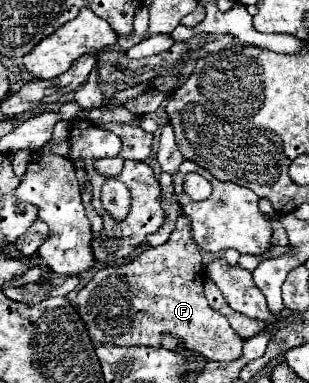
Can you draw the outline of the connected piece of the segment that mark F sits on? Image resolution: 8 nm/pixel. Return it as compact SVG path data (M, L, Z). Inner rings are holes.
M179 216L175 230L171 232L165 244L157 248L147 248L129 262L99 268L95 276L77 294L77 312L85 320L91 340L95 344L105 344L105 346L161 346L161 334L171 332L173 336L185 342L189 352L201 354L209 360L231 362L239 358L243 340L233 332L227 318L215 312L205 300L201 260L203 260L201 252L191 236L191 222L187 216Z

